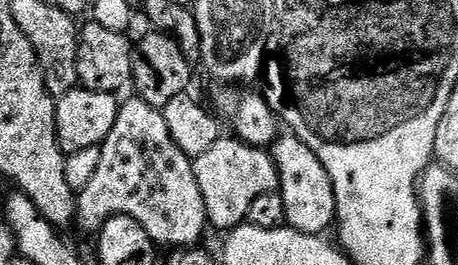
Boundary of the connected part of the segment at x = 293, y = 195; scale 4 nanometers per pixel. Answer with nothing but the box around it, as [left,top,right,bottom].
[270,133,336,235]

